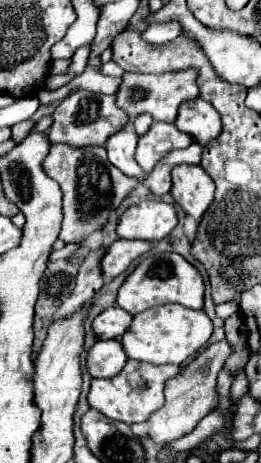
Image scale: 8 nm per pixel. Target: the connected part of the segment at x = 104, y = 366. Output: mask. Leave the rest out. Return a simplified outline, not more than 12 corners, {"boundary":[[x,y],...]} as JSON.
{"boundary":[[98,340],[86,356],[92,378],[112,378],[126,364],[118,340]]}

